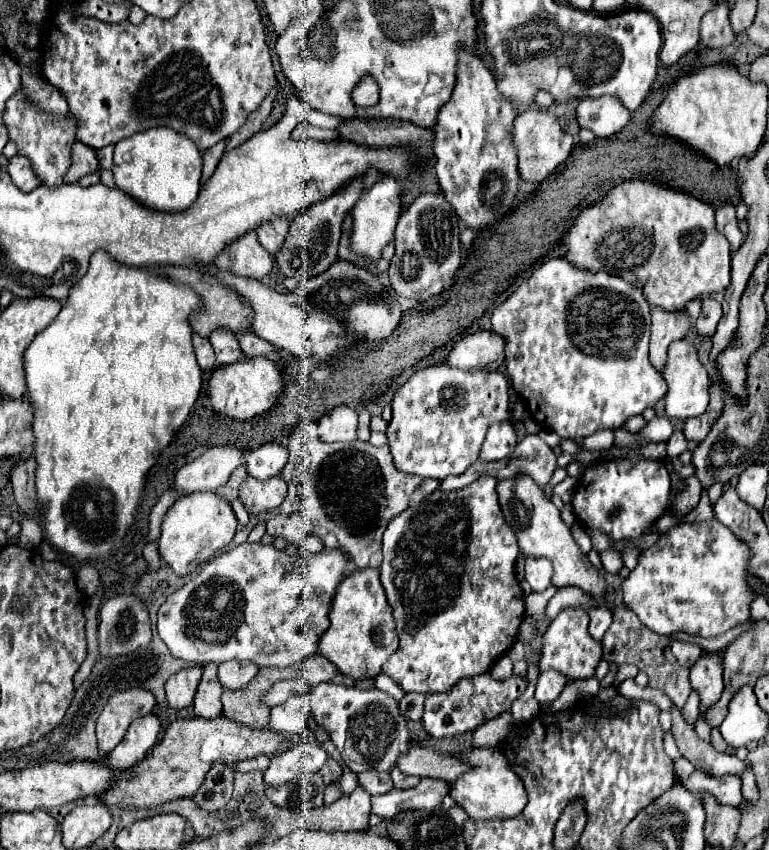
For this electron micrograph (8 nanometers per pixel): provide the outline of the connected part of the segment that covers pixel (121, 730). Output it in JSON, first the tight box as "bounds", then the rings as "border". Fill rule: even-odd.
{"bounds":[97,688,153,760],"border":[[[129,688],[115,692],[97,718],[97,740],[101,760],[105,760],[105,754],[111,752],[121,742],[129,724],[135,718],[149,714],[151,710],[153,694],[149,690]]]}

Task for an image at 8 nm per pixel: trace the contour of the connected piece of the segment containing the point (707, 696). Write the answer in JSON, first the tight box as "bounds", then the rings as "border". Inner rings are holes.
{"bounds":[691,654,723,712],"border":[[[705,654],[691,668],[691,686],[699,694],[699,708],[705,712],[717,704],[723,692],[723,666],[717,654]]]}

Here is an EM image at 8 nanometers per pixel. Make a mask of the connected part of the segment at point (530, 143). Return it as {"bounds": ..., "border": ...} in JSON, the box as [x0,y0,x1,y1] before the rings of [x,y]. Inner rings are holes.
{"bounds":[513,108,573,184],"border":[[[529,108],[515,120],[513,130],[513,142],[519,150],[519,172],[525,182],[541,184],[547,176],[551,176],[571,154],[573,138],[561,128],[559,120],[551,110],[541,108]]]}

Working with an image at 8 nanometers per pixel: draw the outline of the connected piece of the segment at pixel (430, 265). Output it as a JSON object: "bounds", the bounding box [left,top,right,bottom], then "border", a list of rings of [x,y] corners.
{"bounds":[389,194,461,302],"border":[[[421,194],[399,218],[395,230],[395,256],[389,266],[391,288],[405,298],[425,302],[441,292],[447,292],[455,282],[455,272],[461,268],[461,242],[459,242],[459,218],[443,194]]]}

